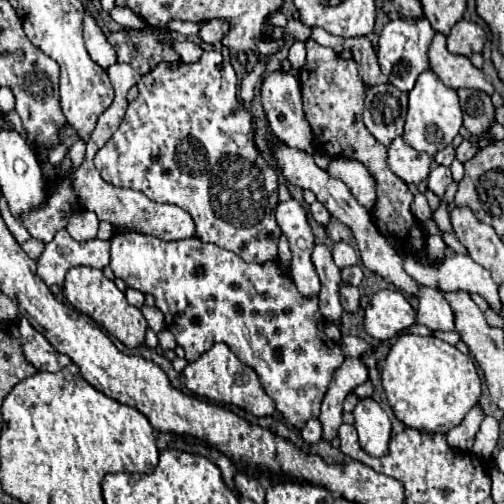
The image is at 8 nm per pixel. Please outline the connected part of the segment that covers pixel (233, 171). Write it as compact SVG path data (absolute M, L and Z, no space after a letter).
M216 50L204 52L204 56L198 62L194 62L194 64L186 64L186 62L160 62L156 68L152 68L148 74L144 74L140 78L140 82L138 82L138 98L128 104L126 116L124 116L122 124L118 126L118 130L114 132L114 136L96 152L94 166L98 168L102 178L106 178L112 186L140 190L140 192L144 192L154 202L166 202L166 204L176 204L176 206L184 208L192 216L192 220L196 224L198 238L202 242L212 242L212 244L218 244L220 248L232 250L234 254L238 254L246 262L264 264L264 262L276 258L276 246L278 246L278 238L282 234L278 224L276 224L276 218L274 218L274 208L278 204L278 178L276 178L276 172L264 162L264 158L256 150L254 134L252 134L254 132L254 122L252 122L250 112L244 106L240 108L240 104L236 100L236 82L238 82L236 80L236 72L234 72L230 60L226 60Z

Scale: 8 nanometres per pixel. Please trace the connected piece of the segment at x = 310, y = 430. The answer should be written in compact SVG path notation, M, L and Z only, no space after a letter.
M310 420L304 428L302 428L302 440L306 444L316 444L320 438L322 438L322 426L318 420Z

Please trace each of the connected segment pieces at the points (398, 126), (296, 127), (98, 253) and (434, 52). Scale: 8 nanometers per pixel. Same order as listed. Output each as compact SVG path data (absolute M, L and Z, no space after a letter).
M390 82L368 88L364 100L364 124L384 146L390 146L396 136L402 136L406 104L408 94Z
M276 70L270 72L264 80L262 80L262 88L260 88L260 98L262 98L262 106L268 118L268 124L274 132L274 136L282 142L286 142L288 146L294 146L298 150L304 152L314 152L314 142L312 142L312 130L304 118L304 110L302 110L302 98L300 98L300 82L298 78L288 72L288 70Z
M64 228L56 232L50 244L46 244L44 252L36 260L38 276L46 282L46 286L64 284L64 276L74 266L92 266L104 268L110 262L110 240L74 240Z
M436 34L430 46L430 70L450 88L478 88L494 94L492 84L484 78L482 70L474 68L466 56L456 56L446 48L446 36Z

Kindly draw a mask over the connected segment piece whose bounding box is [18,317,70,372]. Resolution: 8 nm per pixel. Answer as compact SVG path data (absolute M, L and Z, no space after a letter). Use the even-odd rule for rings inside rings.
M24 317L20 318L18 329L24 356L32 366L36 366L38 370L46 370L46 372L58 372L70 364L70 358L58 352L40 332L36 332L30 326L28 320L24 320Z

